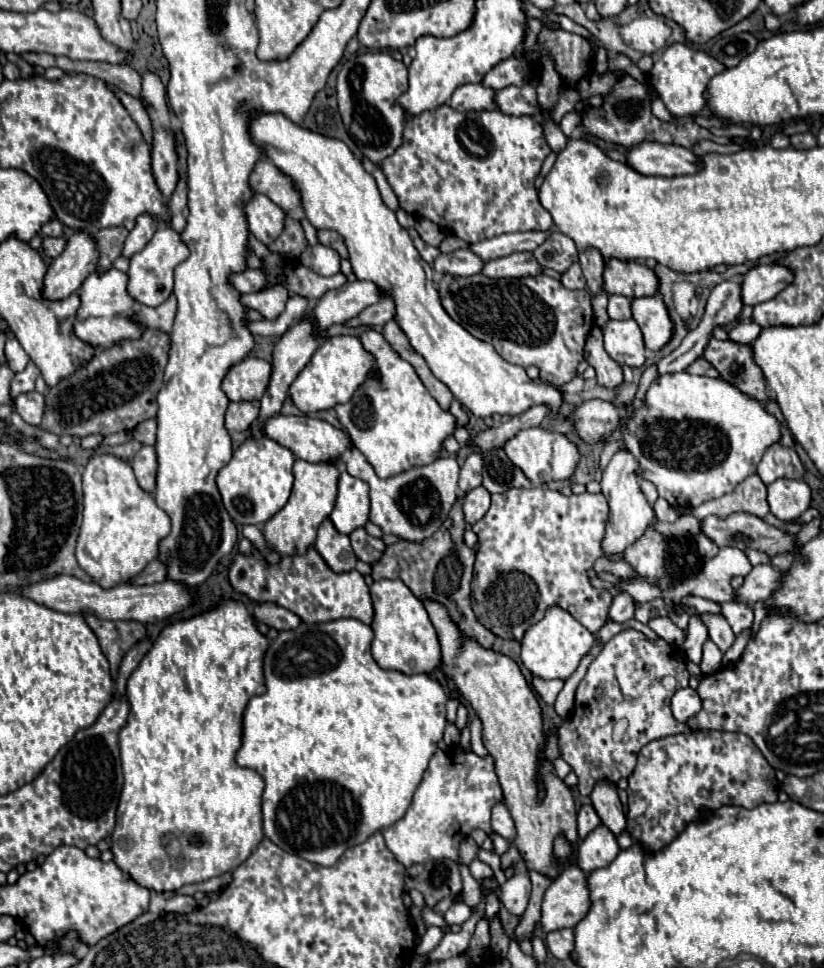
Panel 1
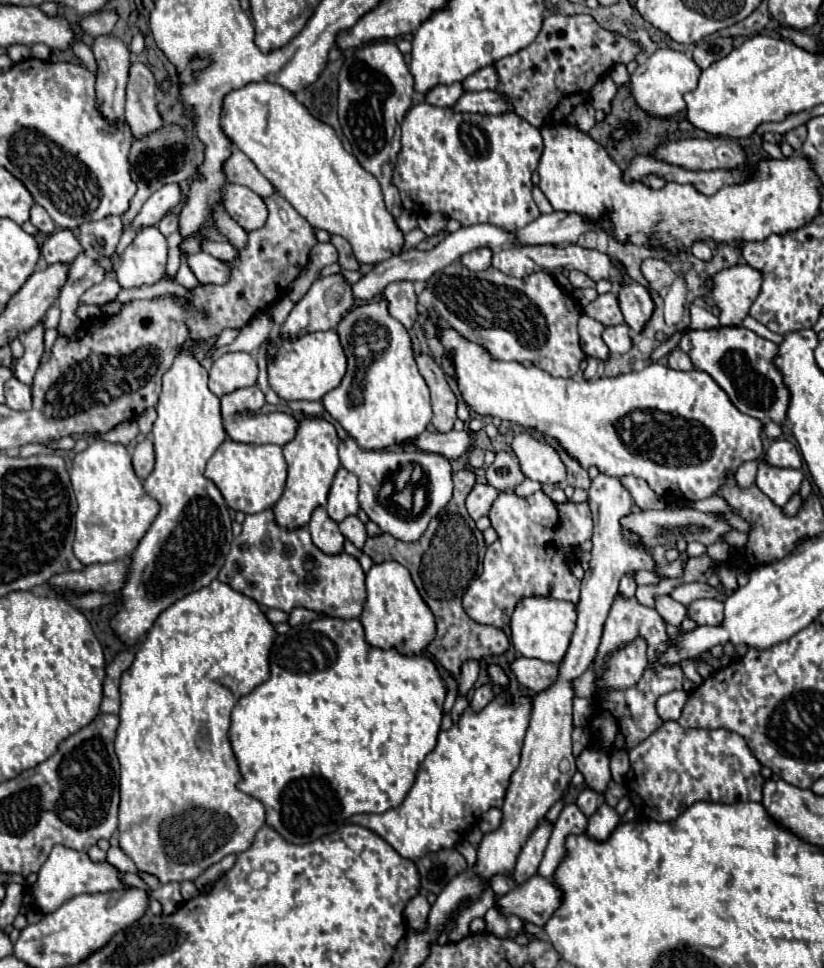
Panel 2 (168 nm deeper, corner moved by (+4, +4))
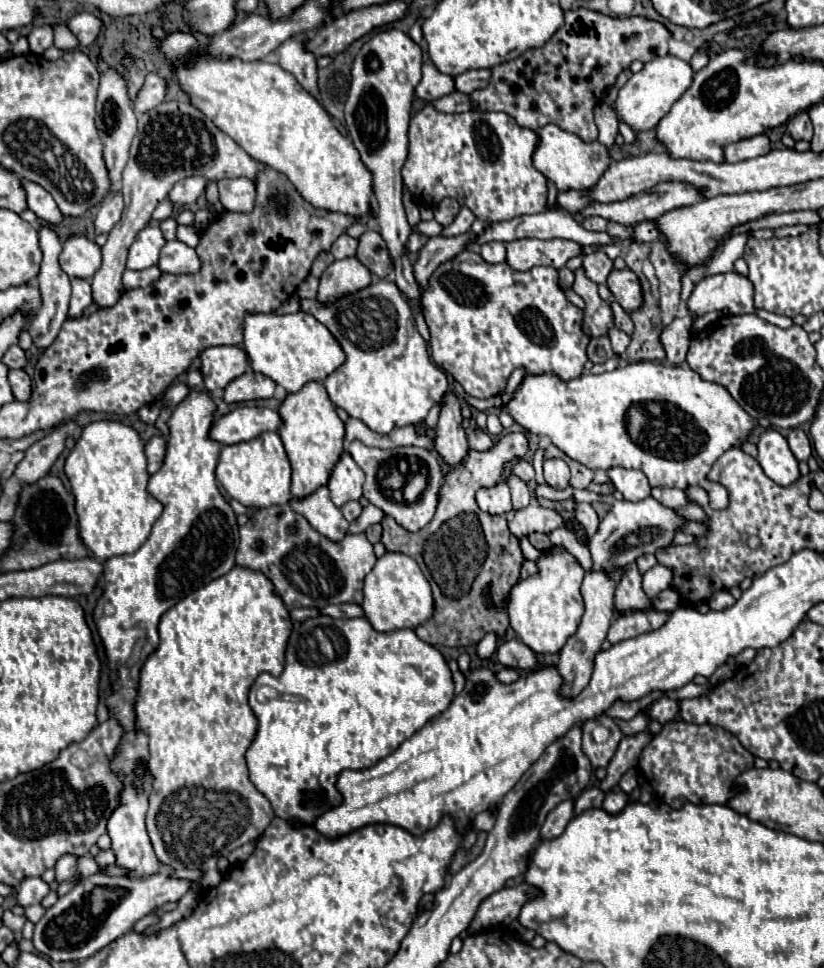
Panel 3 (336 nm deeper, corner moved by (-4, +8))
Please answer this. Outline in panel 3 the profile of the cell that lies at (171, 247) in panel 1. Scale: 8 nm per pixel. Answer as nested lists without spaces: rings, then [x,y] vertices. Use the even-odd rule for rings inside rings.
[[[145,226],[135,242],[129,248],[129,258],[127,258],[127,268],[129,270],[143,270],[149,266],[155,266],[159,262],[161,248],[165,246],[165,238],[159,226]]]

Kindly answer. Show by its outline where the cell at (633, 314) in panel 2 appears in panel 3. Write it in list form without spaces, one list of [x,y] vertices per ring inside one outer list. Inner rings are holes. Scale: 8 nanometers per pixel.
[[[611,270],[607,286],[613,292],[613,298],[623,306],[625,312],[631,314],[643,306],[643,288],[641,288],[641,280],[635,272]]]

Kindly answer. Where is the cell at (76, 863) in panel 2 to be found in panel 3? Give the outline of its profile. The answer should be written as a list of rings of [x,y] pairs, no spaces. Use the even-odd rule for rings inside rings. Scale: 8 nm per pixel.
[[[63,854],[57,864],[55,864],[55,880],[61,884],[61,882],[73,882],[73,884],[79,884],[81,876],[79,876],[79,870],[77,870],[77,856],[73,854]]]

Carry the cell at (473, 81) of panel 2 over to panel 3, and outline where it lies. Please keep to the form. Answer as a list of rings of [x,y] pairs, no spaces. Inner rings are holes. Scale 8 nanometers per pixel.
[[[479,68],[479,70],[469,70],[469,72],[463,72],[461,76],[455,76],[455,84],[457,84],[457,90],[459,92],[465,92],[465,94],[471,94],[475,90],[481,90],[489,84],[489,78],[491,78],[491,70],[489,68]]]

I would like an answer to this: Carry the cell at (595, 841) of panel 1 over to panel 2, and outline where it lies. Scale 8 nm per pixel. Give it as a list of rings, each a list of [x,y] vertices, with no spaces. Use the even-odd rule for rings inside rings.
[[[603,804],[601,808],[597,808],[597,812],[589,818],[589,826],[587,826],[587,834],[595,840],[605,840],[619,824],[621,816],[609,806]]]

